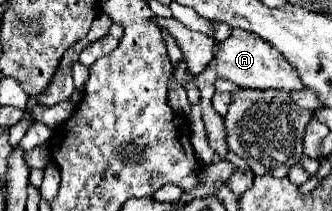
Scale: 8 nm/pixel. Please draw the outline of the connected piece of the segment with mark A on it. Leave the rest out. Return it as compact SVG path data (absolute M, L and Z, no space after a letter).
M234 28L232 34L222 40L218 44L218 50L212 58L212 62L204 68L204 72L200 76L194 77L194 83L200 88L200 106L204 112L204 124L206 124L206 132L210 134L210 142L212 148L218 156L226 156L228 154L228 144L226 144L226 126L224 120L218 120L216 112L212 110L212 96L214 96L214 82L222 78L222 80L230 80L242 88L278 88L278 90L302 90L304 84L296 72L296 68L292 68L292 64L288 64L288 60L284 60L284 56L280 56L280 52L276 52L276 48L272 48L272 44L268 44L266 40L260 40L258 36L252 36L252 32L244 32L240 28Z

